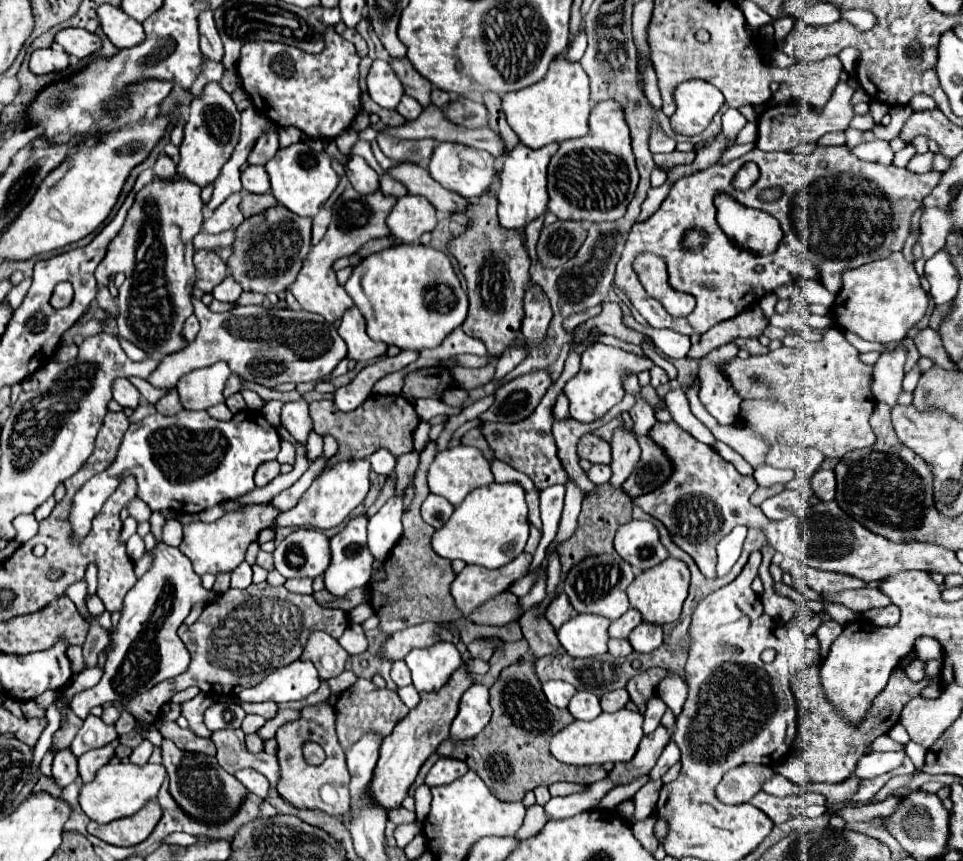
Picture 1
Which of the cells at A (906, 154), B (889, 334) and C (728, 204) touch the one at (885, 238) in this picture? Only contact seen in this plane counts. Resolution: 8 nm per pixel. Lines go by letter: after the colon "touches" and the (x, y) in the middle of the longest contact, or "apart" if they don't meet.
A: touches (898, 166)
B: touches (861, 265)
C: touches (751, 209)

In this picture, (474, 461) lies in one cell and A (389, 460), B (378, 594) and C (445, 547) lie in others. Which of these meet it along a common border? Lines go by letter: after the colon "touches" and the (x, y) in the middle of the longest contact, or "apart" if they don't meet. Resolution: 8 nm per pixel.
A: apart
B: touches (427, 471)
C: touches (474, 490)

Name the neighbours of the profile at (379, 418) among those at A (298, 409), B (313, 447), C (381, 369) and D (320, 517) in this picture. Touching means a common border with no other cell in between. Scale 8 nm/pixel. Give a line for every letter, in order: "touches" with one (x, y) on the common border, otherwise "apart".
A: touches (310, 416)
B: touches (317, 433)
C: touches (350, 410)
D: touches (347, 460)

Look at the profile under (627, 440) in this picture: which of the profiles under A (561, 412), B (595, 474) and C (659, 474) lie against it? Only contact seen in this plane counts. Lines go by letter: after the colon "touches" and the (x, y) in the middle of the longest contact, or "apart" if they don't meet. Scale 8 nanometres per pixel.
A: apart
B: touches (611, 473)
C: touches (637, 461)

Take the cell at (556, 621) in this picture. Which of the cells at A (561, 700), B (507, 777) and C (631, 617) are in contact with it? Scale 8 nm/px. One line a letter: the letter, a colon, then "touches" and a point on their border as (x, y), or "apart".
A: apart
B: touches (549, 622)
C: apart

